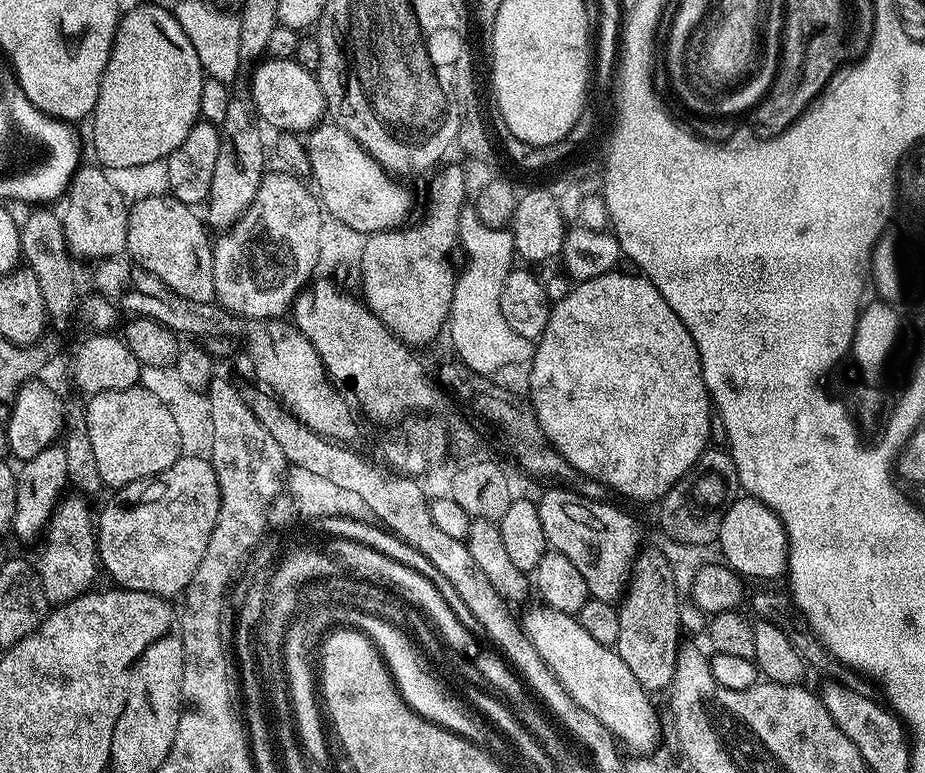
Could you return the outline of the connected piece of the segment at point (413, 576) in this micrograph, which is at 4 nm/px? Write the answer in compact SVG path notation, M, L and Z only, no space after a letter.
M331 537L323 543L322 547L327 551L336 550L340 563L346 566L352 566L354 572L359 574L359 576L366 578L372 578L368 576L376 576L400 588L414 605L418 606L424 613L432 618L433 621L431 620L431 623L433 627L436 628L437 633L451 651L455 653L458 651L468 656L472 656L477 652L478 644L473 634L462 622L464 620L455 613L453 605L445 600L437 586L435 586L431 580L426 579L423 574L414 571L414 569L410 569L410 567L406 567L406 565L402 565L402 563L390 557L386 557L372 547L368 547L356 541L350 541L350 539Z

